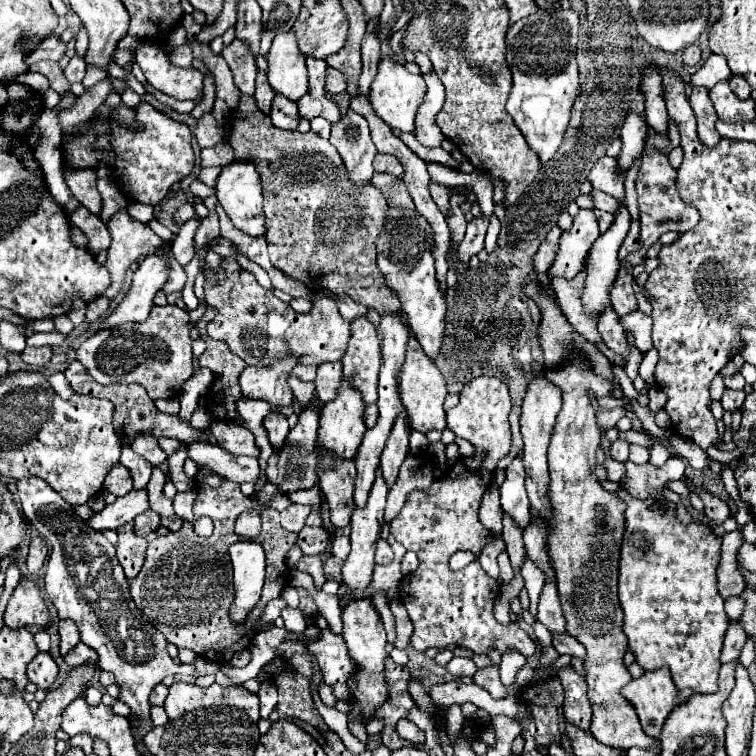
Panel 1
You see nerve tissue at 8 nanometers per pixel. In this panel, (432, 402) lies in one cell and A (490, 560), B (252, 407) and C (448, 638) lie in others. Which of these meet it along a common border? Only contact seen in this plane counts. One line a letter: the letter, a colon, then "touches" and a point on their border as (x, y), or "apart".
A: apart
B: apart
C: touches (446, 418)

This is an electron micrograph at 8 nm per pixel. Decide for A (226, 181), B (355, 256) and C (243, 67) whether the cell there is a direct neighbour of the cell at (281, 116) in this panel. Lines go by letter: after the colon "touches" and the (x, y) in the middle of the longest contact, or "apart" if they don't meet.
A: apart
B: touches (280, 129)
C: apart

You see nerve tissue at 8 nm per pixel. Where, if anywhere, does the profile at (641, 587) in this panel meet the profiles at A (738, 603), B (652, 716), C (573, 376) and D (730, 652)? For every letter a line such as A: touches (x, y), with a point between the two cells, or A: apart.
A: touches (725, 612)
B: touches (669, 673)
C: touches (617, 569)
D: touches (722, 646)

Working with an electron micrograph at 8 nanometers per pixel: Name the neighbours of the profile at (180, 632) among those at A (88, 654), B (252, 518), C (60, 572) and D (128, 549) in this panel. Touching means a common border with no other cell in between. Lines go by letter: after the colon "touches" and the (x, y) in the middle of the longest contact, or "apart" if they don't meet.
A: apart
B: touches (236, 519)
C: touches (142, 615)
D: touches (143, 562)

